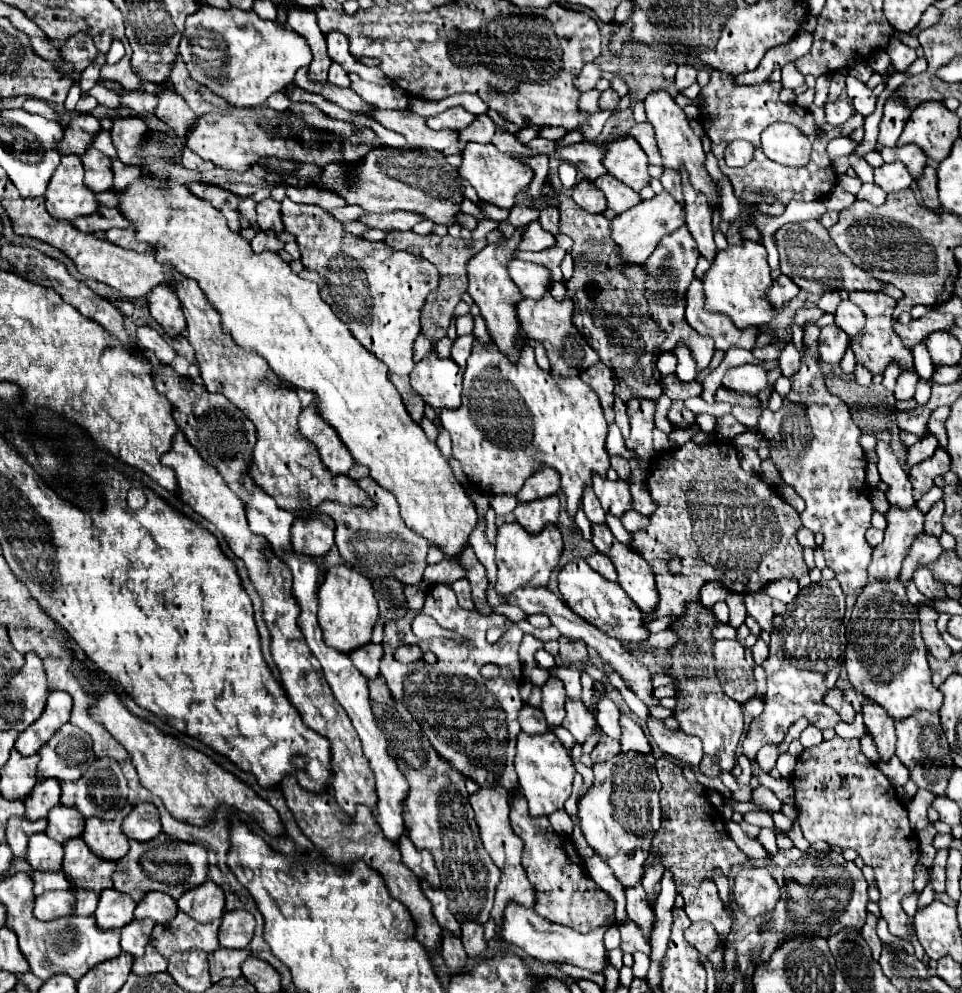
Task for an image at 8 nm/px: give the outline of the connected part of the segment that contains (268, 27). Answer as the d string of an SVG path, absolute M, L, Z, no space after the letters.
M202 4L186 18L180 54L196 82L208 86L214 94L228 100L230 106L238 108L262 106L270 94L294 80L300 66L312 62L310 46L294 30L262 20L254 10L220 10L210 4Z

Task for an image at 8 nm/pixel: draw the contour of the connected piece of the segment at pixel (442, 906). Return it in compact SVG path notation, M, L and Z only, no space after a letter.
M420 880L420 884L422 884L422 890L424 890L426 898L432 902L434 918L436 918L442 926L446 926L448 930L452 930L452 932L456 930L456 932L460 934L460 924L456 922L456 918L454 918L452 912L448 910L448 898L446 898L444 890L442 890L442 888L432 888L426 880Z

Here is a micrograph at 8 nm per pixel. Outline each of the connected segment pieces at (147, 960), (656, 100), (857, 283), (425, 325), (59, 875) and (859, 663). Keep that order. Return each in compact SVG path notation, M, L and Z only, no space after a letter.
M146 946L146 954L134 960L132 972L136 974L156 974L156 972L164 972L168 966L166 958L158 954L158 950L154 950L154 946Z
M652 90L646 100L644 100L644 106L646 106L646 116L648 116L648 122L654 126L656 130L656 140L658 140L658 148L660 148L660 154L662 154L662 164L668 166L668 168L674 168L674 170L680 170L680 166L684 164L688 174L690 174L690 180L694 184L696 190L704 192L708 196L708 202L712 204L712 208L716 208L716 192L714 192L714 182L712 178L708 176L708 172L704 170L704 150L702 150L702 142L700 138L694 136L690 124L688 124L688 118L684 114L684 110L674 102L674 98L664 90Z
M818 220L798 222L790 228L780 228L776 232L776 246L780 252L780 270L790 276L802 290L820 294L824 290L882 290L882 282L858 268L846 254L838 250L828 230Z
M394 230L394 232L390 232L386 236L384 242L388 246L392 246L394 250L406 250L406 252L416 254L420 258L426 258L428 262L432 262L438 268L438 272L440 272L440 286L438 286L438 290L428 294L426 304L422 308L422 320L420 322L422 322L422 332L426 334L426 338L430 342L436 342L436 340L444 338L446 330L450 326L452 312L454 312L456 304L462 300L462 294L466 292L466 262L486 246L486 240L474 242L472 246L464 246L462 240L454 240L452 236L436 236L436 234L420 236L420 234L412 232L412 230L408 230L408 232Z
M34 870L30 876L32 876L32 882L34 882L34 896L40 896L40 894L48 891L71 888L71 884L62 870L49 872Z
M896 578L894 582L868 582L868 586L864 586L862 594L856 598L852 620L846 628L846 638L848 638L848 646L844 654L844 664L850 682L866 698L884 706L892 718L906 718L914 710L940 710L942 692L932 684L932 676L926 660L926 646L920 636L918 610L908 602L906 586L902 584L900 578Z

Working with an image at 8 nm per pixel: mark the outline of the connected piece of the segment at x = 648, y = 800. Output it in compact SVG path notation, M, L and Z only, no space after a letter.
M618 754L614 762L592 766L594 784L578 800L580 828L588 844L610 864L614 876L628 888L642 880L642 866L650 854L654 834L660 830L660 780L652 754Z

